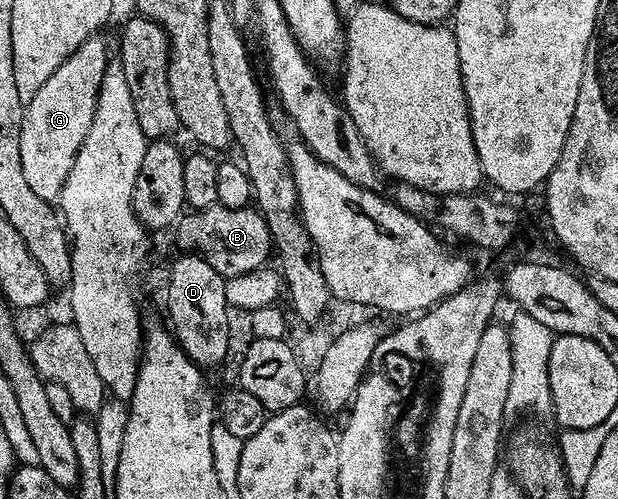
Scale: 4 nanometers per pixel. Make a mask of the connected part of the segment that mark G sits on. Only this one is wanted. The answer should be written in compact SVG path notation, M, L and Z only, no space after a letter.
M94 34L75 54L47 78L47 82L35 94L33 100L24 105L19 120L17 141L19 142L19 162L23 166L23 178L31 186L35 198L46 202L60 201L63 186L71 176L75 158L93 121L97 109L97 98L109 72L109 48Z

